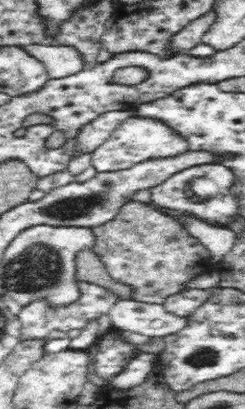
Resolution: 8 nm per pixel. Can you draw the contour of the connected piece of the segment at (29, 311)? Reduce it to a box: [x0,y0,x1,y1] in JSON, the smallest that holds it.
[17,280,119,341]

